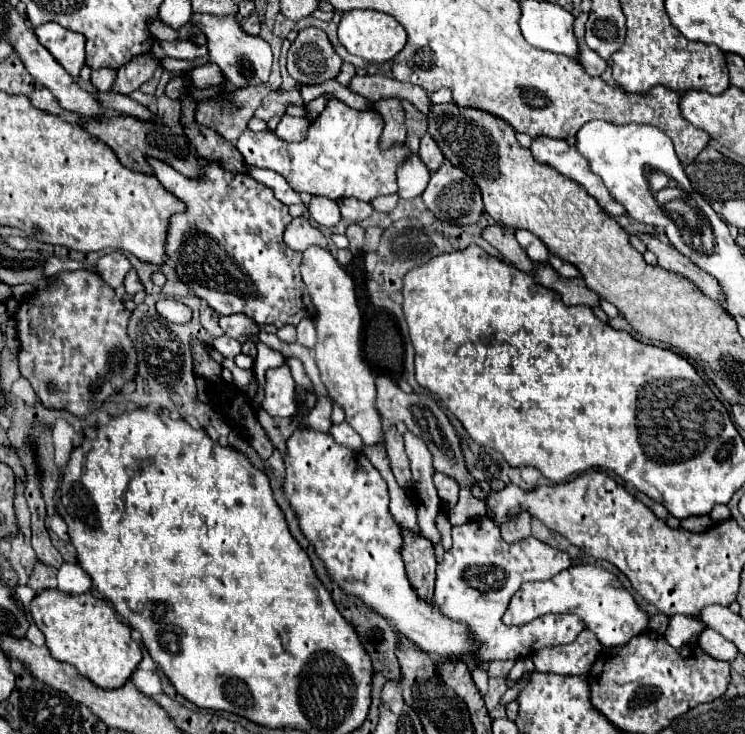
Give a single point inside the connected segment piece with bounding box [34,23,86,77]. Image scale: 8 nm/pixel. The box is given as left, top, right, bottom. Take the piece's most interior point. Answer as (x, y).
(67, 47)

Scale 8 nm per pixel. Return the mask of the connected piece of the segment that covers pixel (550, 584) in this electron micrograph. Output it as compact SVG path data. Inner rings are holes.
M572 565L570 569L560 571L548 581L534 581L522 585L522 589L512 597L512 603L504 615L506 625L524 625L532 619L548 613L572 613L578 615L590 631L596 633L598 641L604 647L626 645L630 637L650 629L648 615L642 611L632 593L624 589L618 577L598 565Z

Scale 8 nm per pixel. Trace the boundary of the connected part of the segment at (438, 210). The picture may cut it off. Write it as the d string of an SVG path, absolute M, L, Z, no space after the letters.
M444 161L442 167L432 173L426 191L422 193L422 199L424 199L426 207L428 207L440 221L448 221L448 223L454 223L454 225L460 225L460 227L470 225L470 223L476 223L478 217L480 217L482 211L484 211L482 197L480 197L478 187L472 183L472 179L470 179L462 169L454 167L450 161Z

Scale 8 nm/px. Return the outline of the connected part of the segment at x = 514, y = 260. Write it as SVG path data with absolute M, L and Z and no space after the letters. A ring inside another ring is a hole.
M488 225L482 229L482 237L500 251L500 255L510 263L514 265L516 269L522 269L526 273L532 271L534 263L528 259L528 255L522 251L522 247L518 245L518 241L514 239L514 233L506 227L500 227L500 225Z

